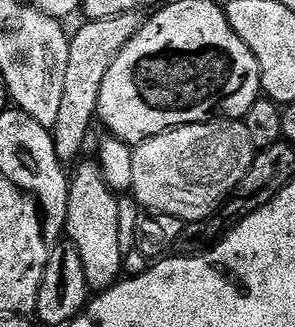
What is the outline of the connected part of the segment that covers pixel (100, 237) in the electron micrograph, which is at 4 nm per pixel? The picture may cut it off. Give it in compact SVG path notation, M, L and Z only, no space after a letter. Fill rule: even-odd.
M85 159L75 165L74 175L68 185L67 239L82 258L82 270L86 270L86 282L93 293L99 294L114 287L124 270L124 251L118 242L118 218L120 200L106 182L99 163Z

